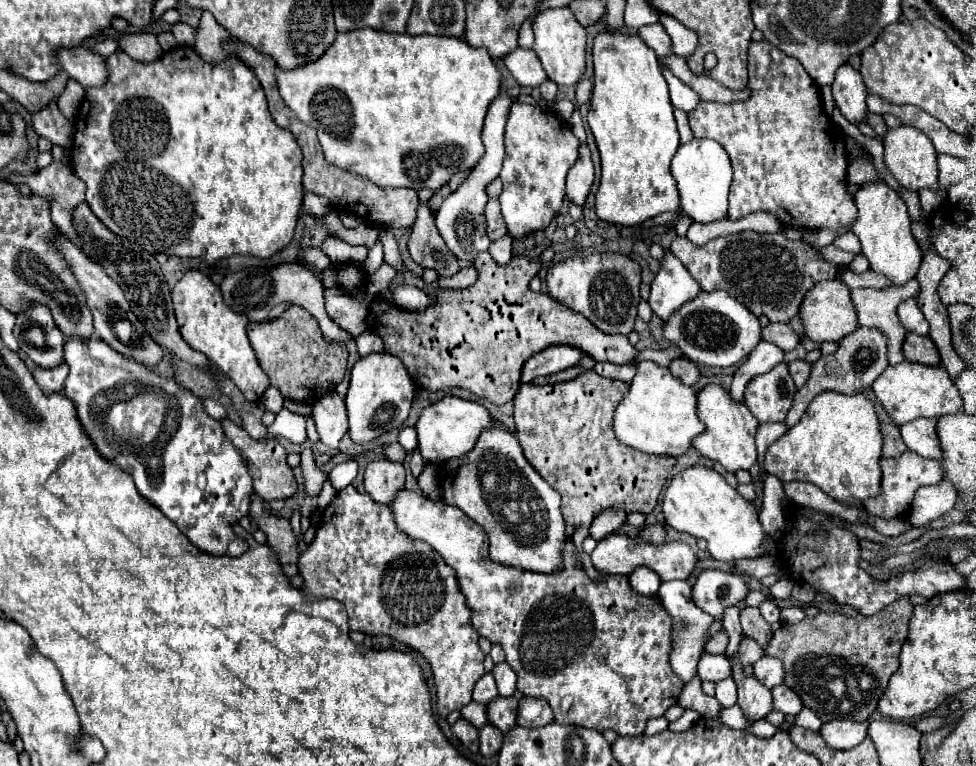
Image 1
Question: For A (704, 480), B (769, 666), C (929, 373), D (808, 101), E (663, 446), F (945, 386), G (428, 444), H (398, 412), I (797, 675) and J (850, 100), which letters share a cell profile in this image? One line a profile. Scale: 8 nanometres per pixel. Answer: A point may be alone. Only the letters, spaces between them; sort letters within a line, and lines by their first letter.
A
B
C F
D
E
G
H
I
J

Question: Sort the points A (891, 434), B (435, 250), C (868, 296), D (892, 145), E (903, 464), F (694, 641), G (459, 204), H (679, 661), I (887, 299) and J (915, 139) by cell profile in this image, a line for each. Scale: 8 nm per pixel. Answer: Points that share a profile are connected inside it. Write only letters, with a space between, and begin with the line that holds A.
A
B
C I
D J
E
F H
G

